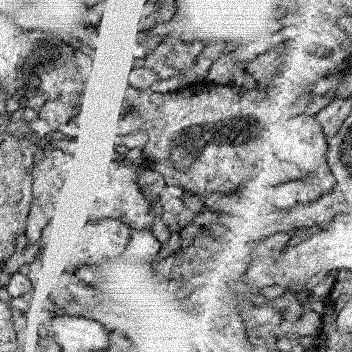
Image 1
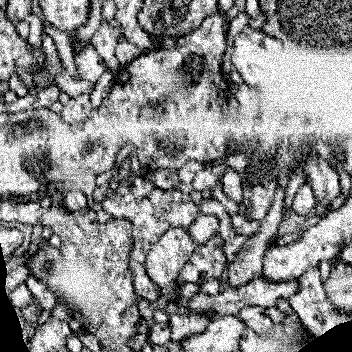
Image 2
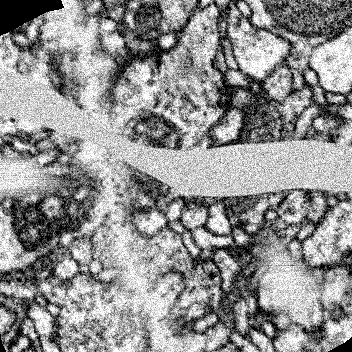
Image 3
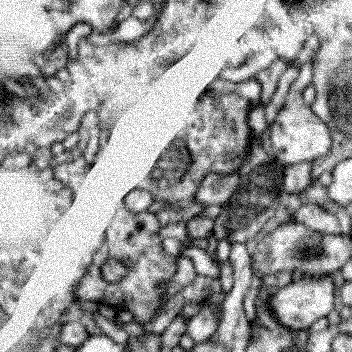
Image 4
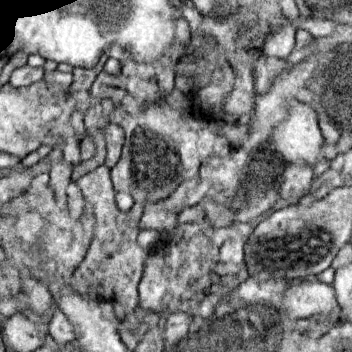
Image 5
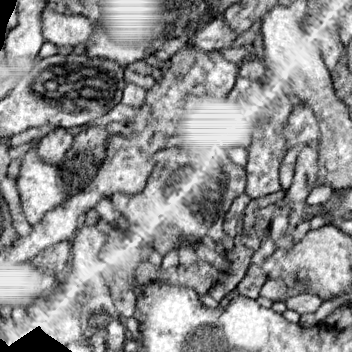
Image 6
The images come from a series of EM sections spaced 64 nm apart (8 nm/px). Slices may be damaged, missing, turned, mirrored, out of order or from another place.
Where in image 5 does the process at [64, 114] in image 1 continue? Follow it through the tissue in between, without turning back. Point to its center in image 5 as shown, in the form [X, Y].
[60, 177]

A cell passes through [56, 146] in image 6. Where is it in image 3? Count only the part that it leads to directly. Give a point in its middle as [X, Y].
[277, 86]

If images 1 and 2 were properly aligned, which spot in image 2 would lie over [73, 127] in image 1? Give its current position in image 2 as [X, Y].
[102, 174]

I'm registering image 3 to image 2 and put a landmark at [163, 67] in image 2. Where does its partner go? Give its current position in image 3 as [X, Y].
[157, 67]

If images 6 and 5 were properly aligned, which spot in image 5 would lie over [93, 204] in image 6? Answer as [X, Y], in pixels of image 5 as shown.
[245, 137]

